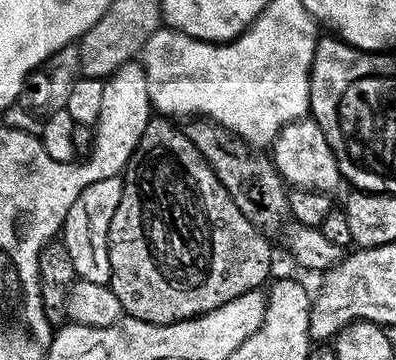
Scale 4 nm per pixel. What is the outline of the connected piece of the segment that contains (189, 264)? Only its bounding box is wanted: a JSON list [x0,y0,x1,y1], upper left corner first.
[108,118,271,324]

